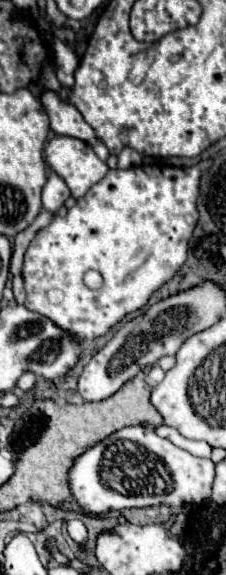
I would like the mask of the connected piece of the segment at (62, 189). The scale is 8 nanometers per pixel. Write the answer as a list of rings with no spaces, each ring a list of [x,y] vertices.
[[[49,172],[49,178],[47,178],[47,184],[43,186],[43,194],[41,194],[41,200],[43,200],[43,210],[49,210],[49,212],[57,212],[65,200],[69,198],[69,188],[67,184],[63,184],[63,180],[59,176],[55,176],[55,172]]]

